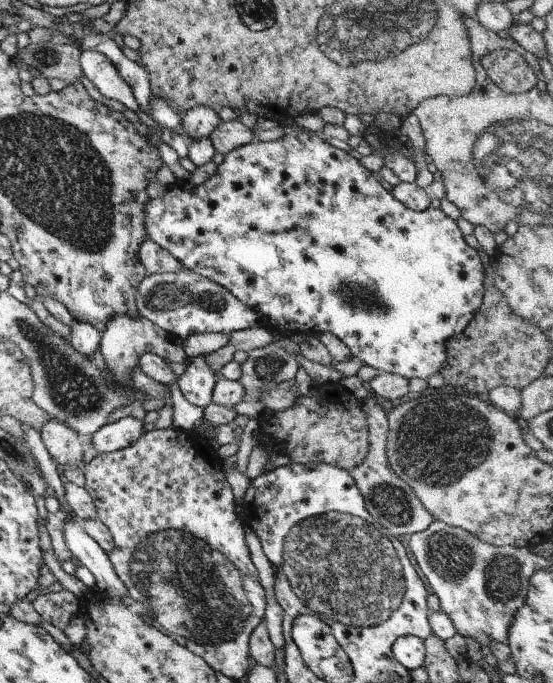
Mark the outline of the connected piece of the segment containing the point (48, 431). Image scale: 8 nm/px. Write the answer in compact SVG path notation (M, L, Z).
M51 419L41 426L39 434L43 446L55 463L71 468L83 464L82 457L86 446L73 429Z

